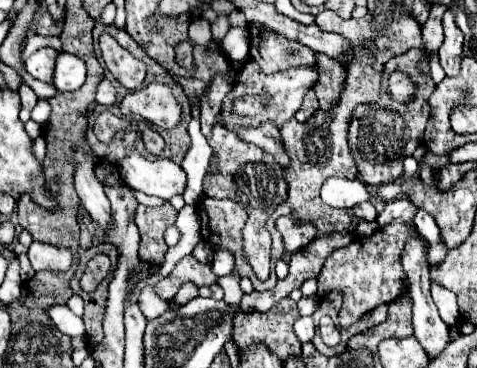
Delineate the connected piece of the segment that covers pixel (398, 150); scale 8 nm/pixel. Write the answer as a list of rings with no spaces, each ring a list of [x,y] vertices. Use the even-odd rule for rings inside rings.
[[[408,50],[402,56],[390,58],[384,64],[384,72],[382,72],[382,80],[388,78],[390,72],[394,70],[402,70],[408,76],[414,76],[414,80],[418,80],[418,96],[412,104],[398,104],[396,100],[386,96],[386,90],[382,90],[380,100],[372,102],[372,104],[360,104],[354,114],[352,114],[352,122],[350,122],[350,132],[348,132],[348,144],[350,144],[350,152],[352,158],[356,162],[358,174],[366,184],[388,184],[394,182],[402,176],[404,168],[402,168],[402,160],[404,156],[412,156],[412,152],[422,144],[424,140],[424,128],[430,116],[430,106],[428,106],[428,98],[434,92],[434,80],[430,78],[430,74],[422,74],[422,70],[418,68],[418,62],[422,58],[422,50]]]

